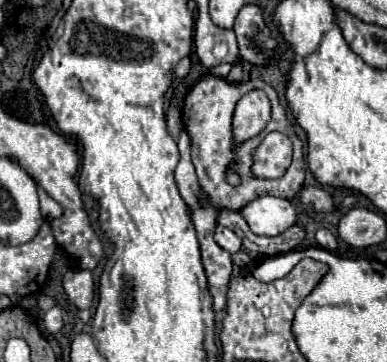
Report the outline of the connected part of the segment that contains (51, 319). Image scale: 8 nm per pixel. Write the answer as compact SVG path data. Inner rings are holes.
M52 307L46 315L44 315L44 325L50 333L56 333L62 329L62 311L60 307Z

